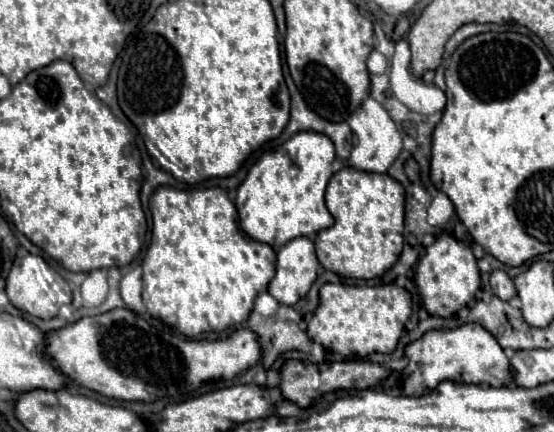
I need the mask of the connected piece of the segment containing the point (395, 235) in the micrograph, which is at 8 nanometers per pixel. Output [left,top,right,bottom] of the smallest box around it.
[315,167,405,279]

